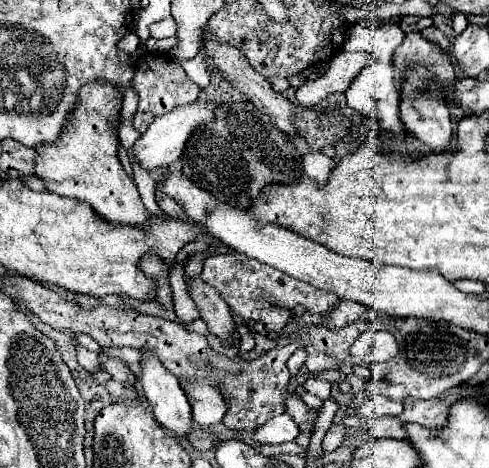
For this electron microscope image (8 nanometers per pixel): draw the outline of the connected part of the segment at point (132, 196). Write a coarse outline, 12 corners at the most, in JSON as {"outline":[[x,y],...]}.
{"outline":[[83,87],[61,143],[37,147],[51,193],[107,223],[147,227],[117,159],[121,99]]}

